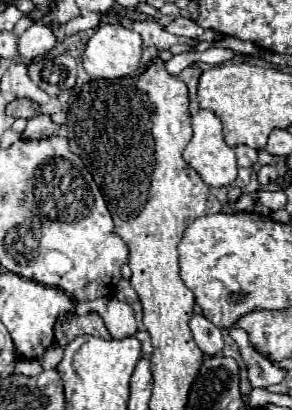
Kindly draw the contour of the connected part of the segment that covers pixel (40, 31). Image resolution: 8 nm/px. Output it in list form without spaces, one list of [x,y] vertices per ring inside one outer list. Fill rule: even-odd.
[[[31,24],[19,38],[19,54],[27,60],[33,60],[37,56],[43,56],[45,52],[49,52],[53,46],[57,44],[55,34],[45,26],[45,24]]]

